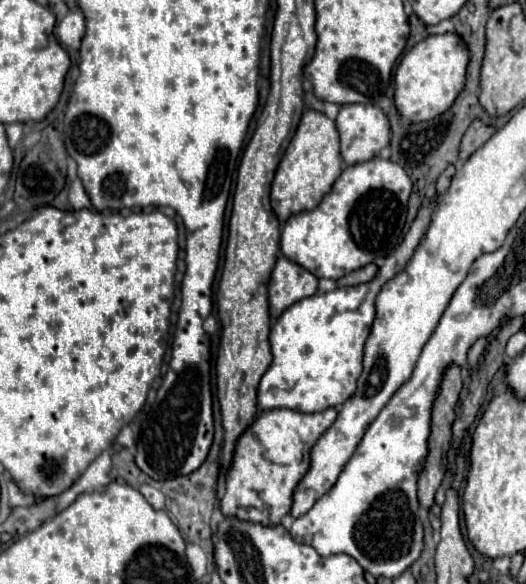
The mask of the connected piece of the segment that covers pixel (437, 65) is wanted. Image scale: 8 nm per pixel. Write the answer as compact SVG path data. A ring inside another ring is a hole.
M446 32L438 36L428 36L408 50L396 68L396 108L410 122L424 122L444 114L458 94L464 90L468 68L468 46L460 34Z

